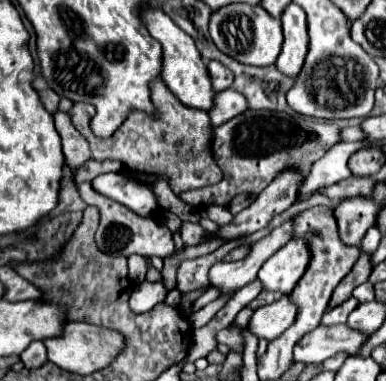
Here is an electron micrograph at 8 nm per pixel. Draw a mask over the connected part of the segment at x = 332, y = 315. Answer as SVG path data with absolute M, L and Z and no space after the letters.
M353 297L347 299L347 301L341 303L339 307L327 311L327 313L323 315L323 319L321 319L321 325L339 325L339 323L345 323L345 321L347 321L347 315L349 315L357 305L359 305L357 299L353 299Z

